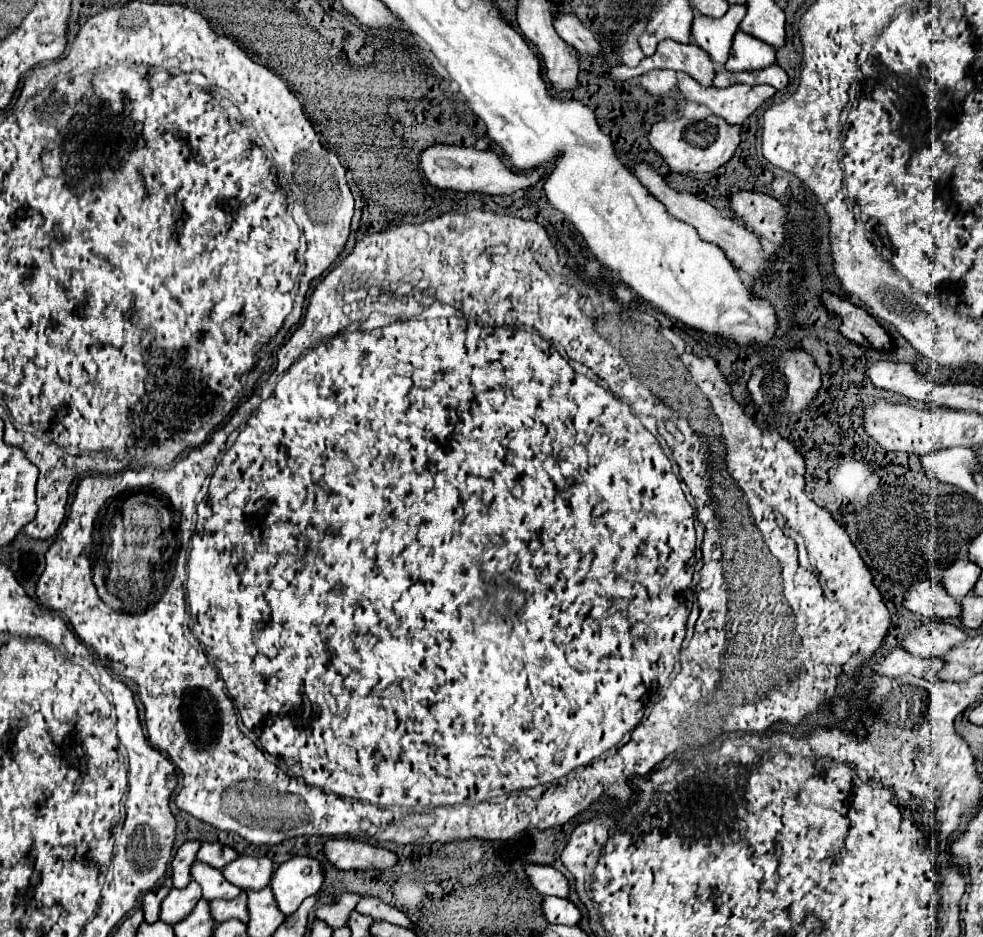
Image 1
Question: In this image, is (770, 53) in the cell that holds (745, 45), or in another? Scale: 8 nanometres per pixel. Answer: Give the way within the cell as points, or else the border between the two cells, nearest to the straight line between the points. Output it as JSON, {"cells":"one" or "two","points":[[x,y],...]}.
{"cells":"one","points":[[769,53]]}

